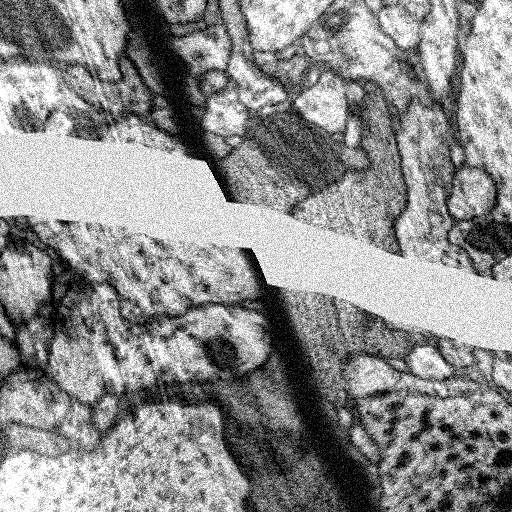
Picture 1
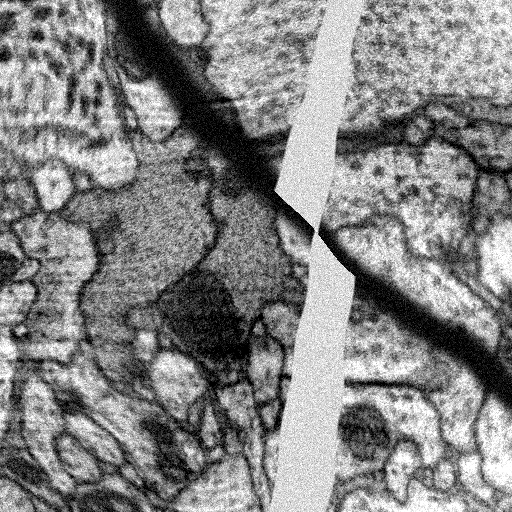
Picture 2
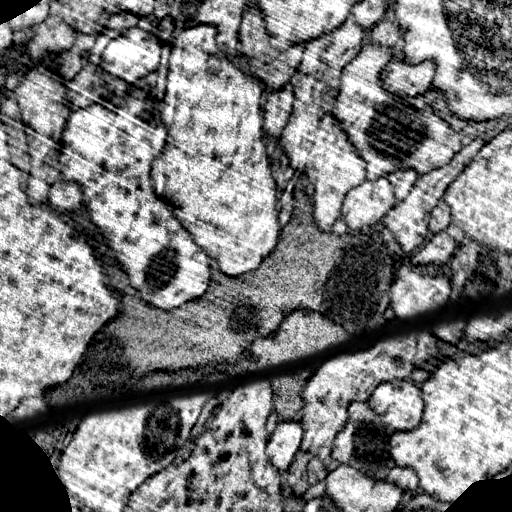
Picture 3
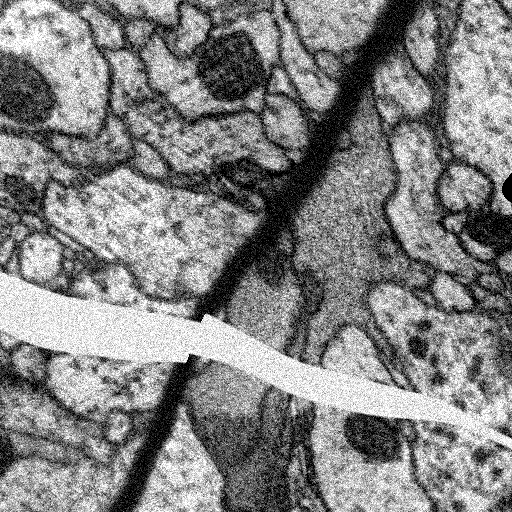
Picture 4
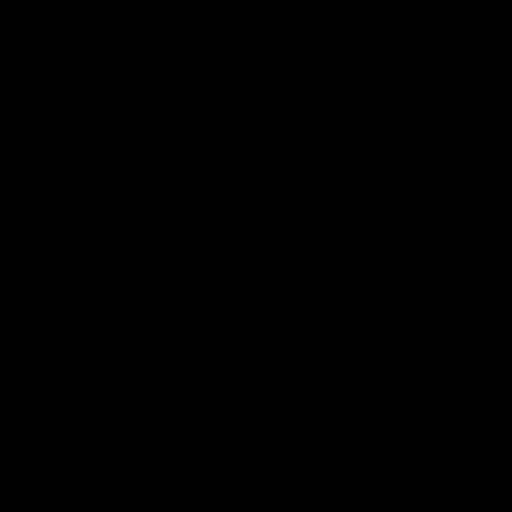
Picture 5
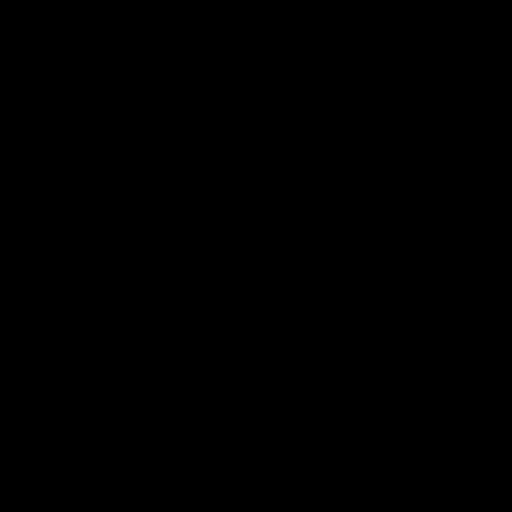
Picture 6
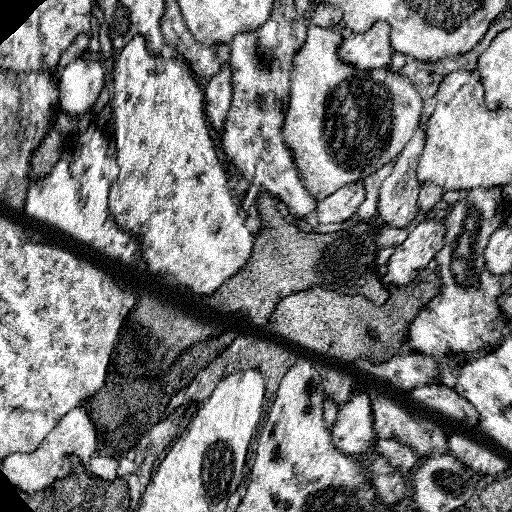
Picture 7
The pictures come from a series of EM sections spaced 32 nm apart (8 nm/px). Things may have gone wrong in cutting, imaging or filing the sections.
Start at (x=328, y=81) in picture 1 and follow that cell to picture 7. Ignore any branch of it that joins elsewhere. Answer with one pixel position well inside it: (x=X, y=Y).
(x=413, y=254)

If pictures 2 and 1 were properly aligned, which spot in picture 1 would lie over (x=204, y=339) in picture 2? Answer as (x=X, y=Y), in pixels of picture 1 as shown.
(x=298, y=136)

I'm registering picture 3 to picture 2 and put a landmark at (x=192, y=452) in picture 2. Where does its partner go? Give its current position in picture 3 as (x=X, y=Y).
(x=465, y=260)

